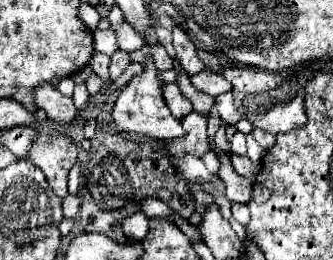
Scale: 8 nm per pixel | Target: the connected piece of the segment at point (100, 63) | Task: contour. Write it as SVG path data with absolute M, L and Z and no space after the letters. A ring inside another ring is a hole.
M94 52L92 59L90 59L90 63L88 63L90 71L94 71L94 73L104 81L104 83L110 81L109 66L110 57L101 52Z

